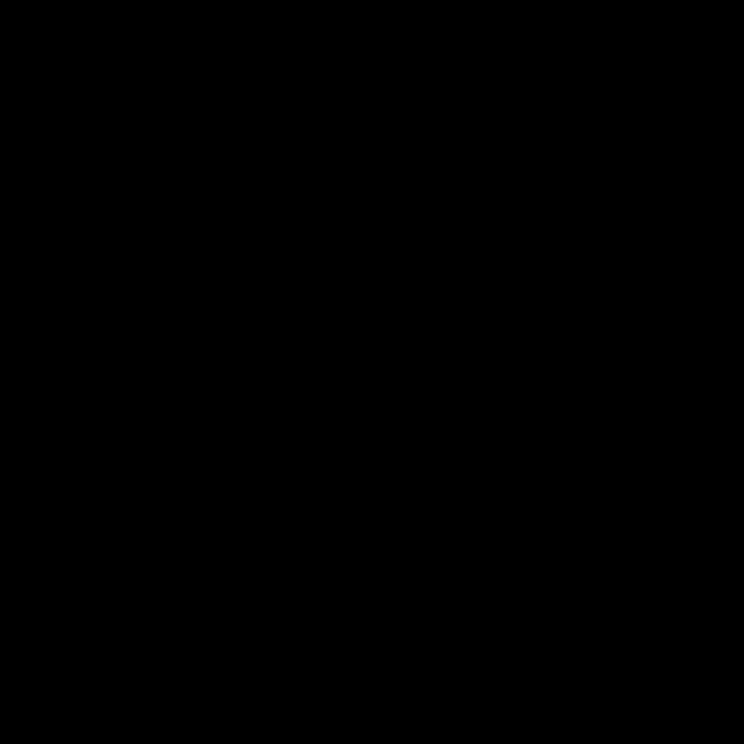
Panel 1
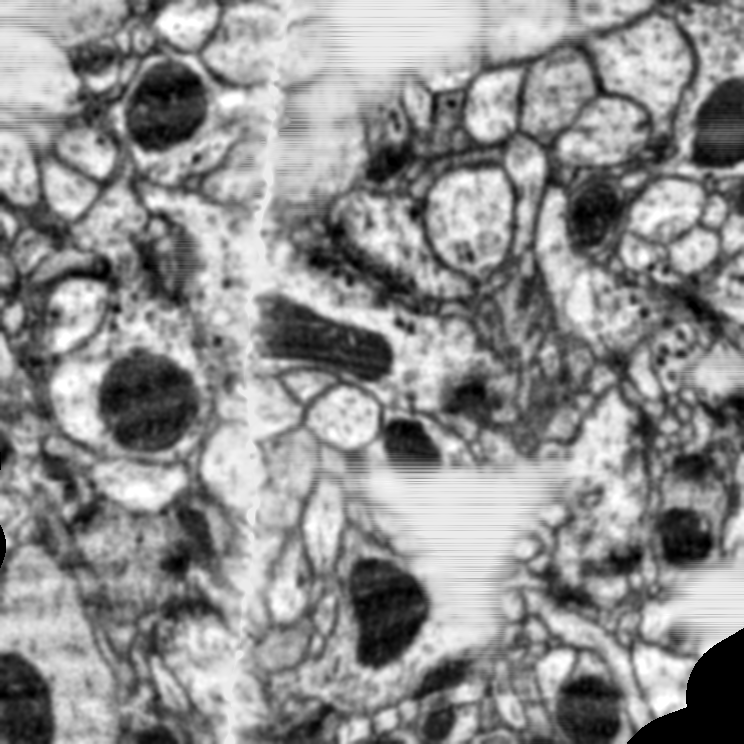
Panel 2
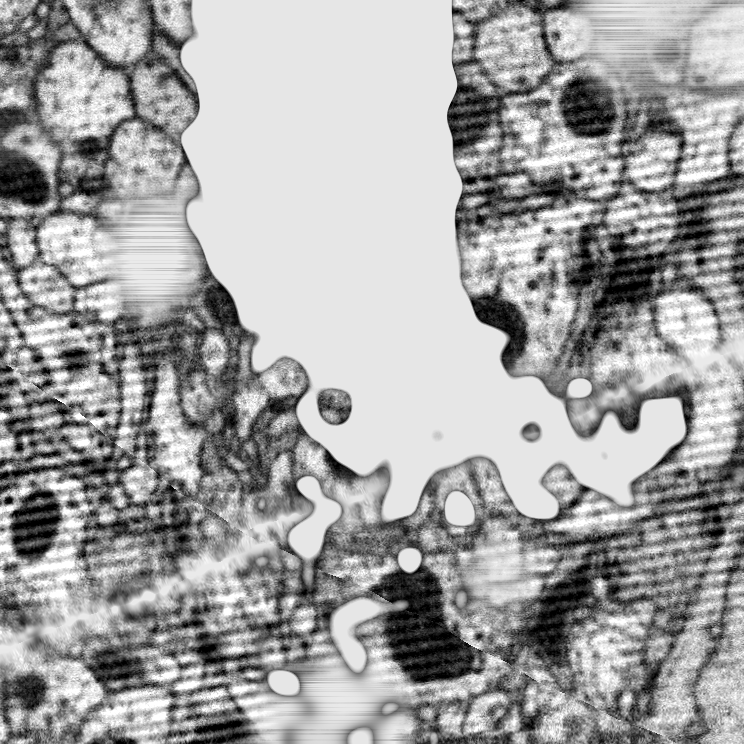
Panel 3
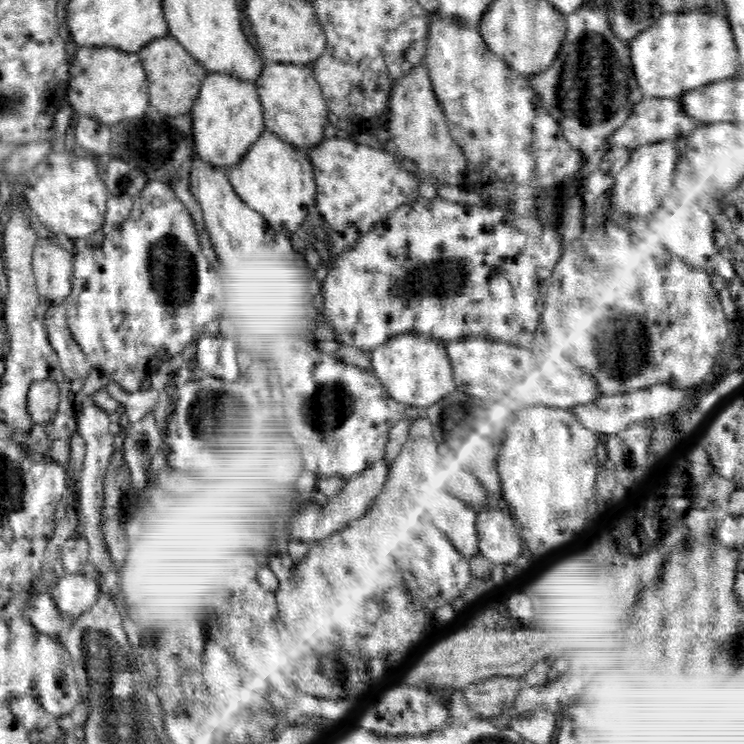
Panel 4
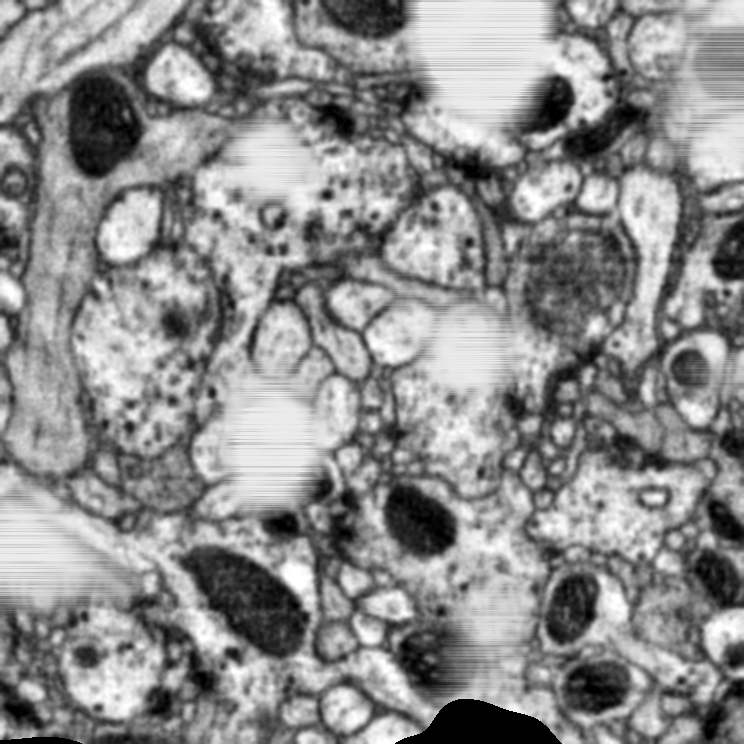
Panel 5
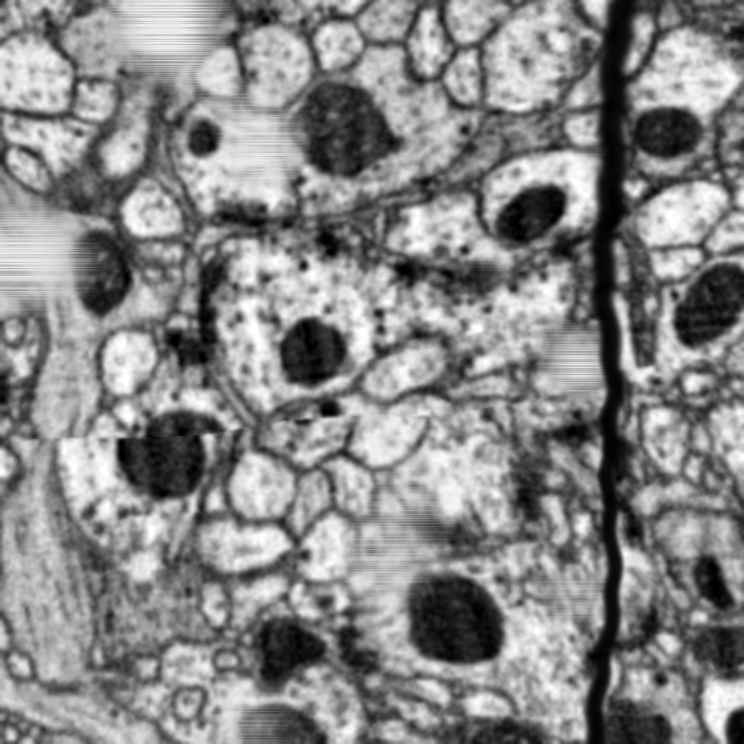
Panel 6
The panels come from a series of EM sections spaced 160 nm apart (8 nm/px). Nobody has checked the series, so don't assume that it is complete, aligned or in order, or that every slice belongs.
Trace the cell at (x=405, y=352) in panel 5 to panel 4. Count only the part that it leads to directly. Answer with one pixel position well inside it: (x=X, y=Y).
(x=415, y=369)

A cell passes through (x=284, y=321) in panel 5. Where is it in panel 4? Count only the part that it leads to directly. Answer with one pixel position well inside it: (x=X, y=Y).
(x=547, y=472)

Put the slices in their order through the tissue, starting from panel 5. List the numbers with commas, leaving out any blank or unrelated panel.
5, 6, 3, 2, 4

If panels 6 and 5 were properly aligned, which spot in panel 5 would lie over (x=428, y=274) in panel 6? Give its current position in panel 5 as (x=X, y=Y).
(x=440, y=160)

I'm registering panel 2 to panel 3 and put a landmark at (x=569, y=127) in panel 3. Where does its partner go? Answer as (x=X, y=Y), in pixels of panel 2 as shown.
(x=194, y=122)

